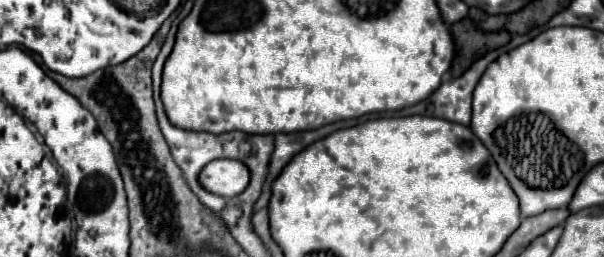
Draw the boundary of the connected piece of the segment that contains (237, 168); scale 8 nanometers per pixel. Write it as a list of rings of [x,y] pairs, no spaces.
[[[214,160],[200,172],[200,182],[206,190],[232,198],[250,184],[250,170],[240,160]]]

